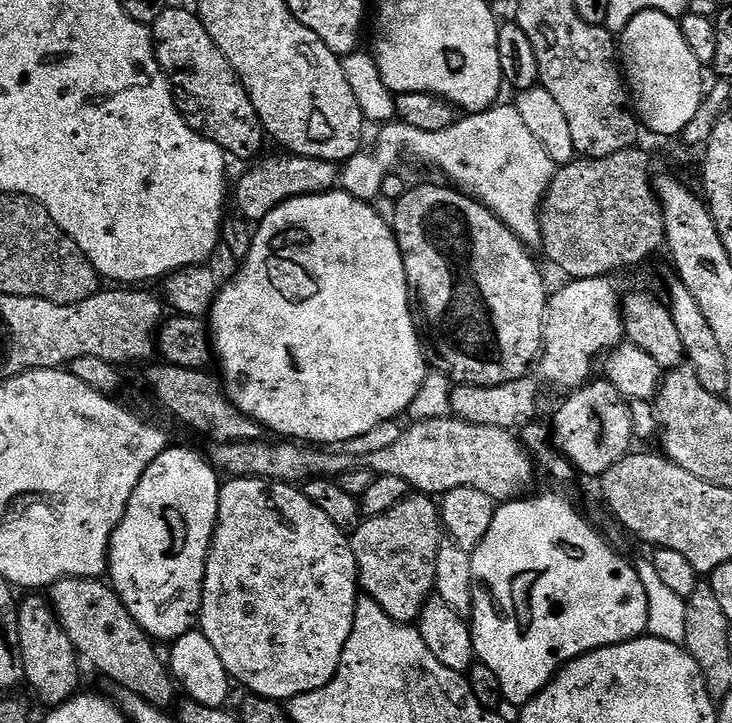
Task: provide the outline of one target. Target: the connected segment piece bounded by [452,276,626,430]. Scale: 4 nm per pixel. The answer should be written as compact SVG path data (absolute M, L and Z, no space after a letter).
M608 276L585 280L569 279L565 288L560 288L557 292L555 289L548 297L542 355L535 367L521 380L493 388L475 388L473 384L453 387L452 414L455 419L478 426L516 430L519 429L519 424L535 418L544 388L575 390L589 383L594 376L592 367L596 364L596 356L603 357L626 340L622 296L621 293L616 293L616 288L610 281Z

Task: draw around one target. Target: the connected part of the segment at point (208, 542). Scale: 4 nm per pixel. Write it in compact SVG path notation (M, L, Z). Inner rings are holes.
M169 446L165 448L162 454L158 454L158 458L154 458L154 462L150 462L150 466L146 470L146 474L142 474L138 486L134 486L134 494L130 498L126 514L122 518L120 525L114 530L112 541L108 547L107 575L109 577L112 576L110 586L120 595L120 600L126 606L126 610L130 610L134 622L138 622L138 626L142 626L142 630L148 633L153 641L161 642L160 640L168 640L167 642L174 642L179 636L185 636L187 632L191 632L197 627L200 603L202 602L202 594L204 593L204 571L206 570L206 562L208 561L208 551L212 545L212 535L216 533L221 483L221 473L217 471L211 459L205 453L203 456L202 453L195 452L192 448L175 448L175 446Z

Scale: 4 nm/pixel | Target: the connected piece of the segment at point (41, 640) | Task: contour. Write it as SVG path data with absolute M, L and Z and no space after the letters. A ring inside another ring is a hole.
M28 594L19 601L18 634L22 634L22 662L27 683L36 684L42 699L48 706L64 704L81 691L80 664L76 648L64 633L60 619L51 603L43 595Z

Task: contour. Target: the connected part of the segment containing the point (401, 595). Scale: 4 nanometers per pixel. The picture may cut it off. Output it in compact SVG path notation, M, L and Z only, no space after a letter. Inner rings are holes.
M409 494L394 510L361 519L359 530L351 533L350 539L356 555L359 587L376 600L394 622L415 625L424 607L433 599L438 552L446 540L437 501L428 494Z

